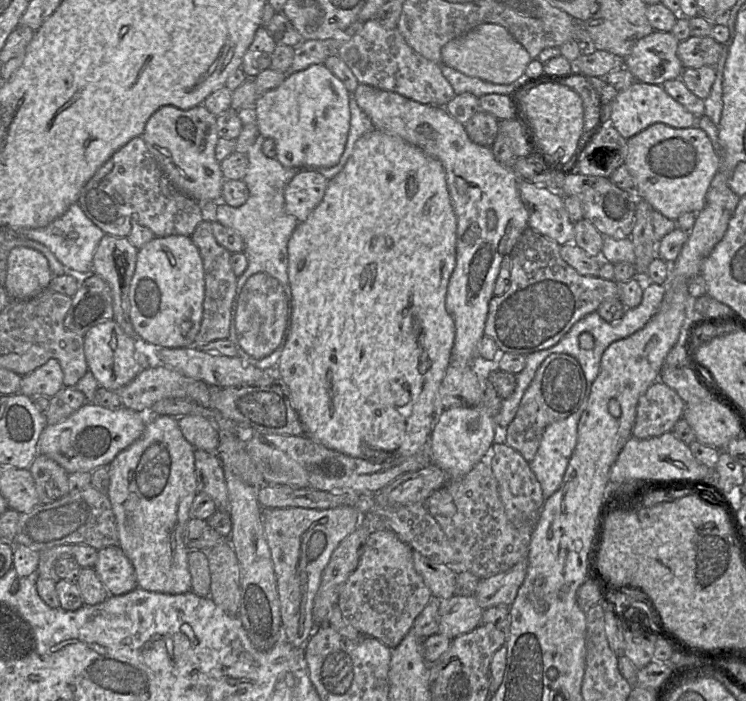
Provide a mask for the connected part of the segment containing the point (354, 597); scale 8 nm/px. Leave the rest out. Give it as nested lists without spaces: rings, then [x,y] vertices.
[[[377,530],[368,537],[359,563],[338,597],[342,615],[358,632],[380,640],[391,649],[401,642],[432,598],[414,568],[412,553],[413,549],[392,530]]]

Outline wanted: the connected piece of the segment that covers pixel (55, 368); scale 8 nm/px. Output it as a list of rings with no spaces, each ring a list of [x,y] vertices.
[[[50,359],[29,374],[21,376],[20,392],[28,397],[45,395],[52,397],[63,387],[63,372],[55,359]]]

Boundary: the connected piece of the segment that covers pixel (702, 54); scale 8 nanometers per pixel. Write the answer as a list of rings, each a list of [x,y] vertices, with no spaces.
[[[690,36],[680,41],[677,55],[684,68],[699,68],[705,65],[716,67],[723,45],[712,36]]]

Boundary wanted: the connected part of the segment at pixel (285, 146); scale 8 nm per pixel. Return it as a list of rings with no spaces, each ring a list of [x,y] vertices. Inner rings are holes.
[[[314,64],[289,74],[276,88],[260,96],[255,104],[259,135],[275,143],[277,161],[285,168],[318,169],[336,165],[345,148],[350,129],[350,92],[324,64]]]

